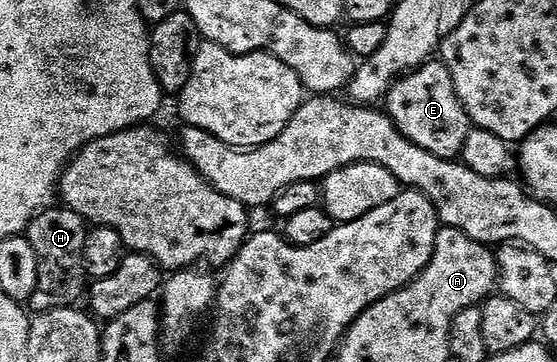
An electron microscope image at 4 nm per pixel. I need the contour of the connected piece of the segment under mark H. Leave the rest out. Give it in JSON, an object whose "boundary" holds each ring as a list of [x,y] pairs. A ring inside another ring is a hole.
{"boundary":[[[50,206],[41,209],[34,216],[27,229],[27,239],[39,266],[39,278],[35,294],[27,304],[34,313],[50,312],[56,308],[71,308],[87,292],[87,273],[85,270],[85,238],[87,222],[79,213],[64,206]]]}

